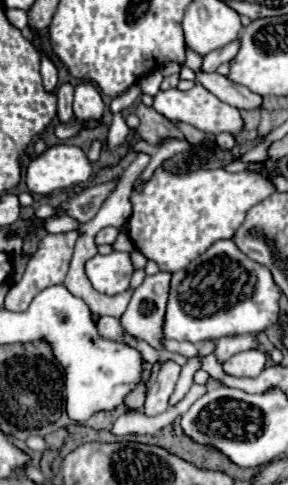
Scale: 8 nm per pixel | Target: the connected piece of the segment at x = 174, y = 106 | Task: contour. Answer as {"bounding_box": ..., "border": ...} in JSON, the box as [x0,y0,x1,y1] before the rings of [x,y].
{"bounding_box":[152,84,242,136],"border":[[[196,84],[192,90],[188,92],[182,92],[178,88],[170,88],[170,90],[160,90],[156,96],[154,96],[154,102],[152,102],[152,108],[156,112],[160,112],[164,118],[172,120],[172,122],[188,122],[192,126],[196,126],[198,130],[210,134],[210,136],[216,136],[218,132],[234,132],[234,136],[242,130],[242,118],[240,118],[240,112],[230,106],[230,104],[224,104],[222,100],[218,100],[214,94],[206,92],[206,88],[202,88],[202,84]]]}

